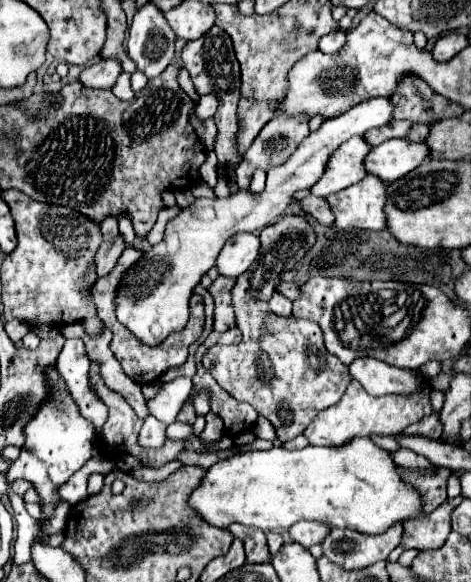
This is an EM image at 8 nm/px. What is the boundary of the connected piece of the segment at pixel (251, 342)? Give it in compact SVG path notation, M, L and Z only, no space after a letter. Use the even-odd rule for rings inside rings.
M284 215L274 225L262 229L260 255L250 269L238 277L232 289L232 305L236 311L236 325L242 331L242 343L210 347L202 357L204 369L212 373L218 385L238 401L250 403L266 417L274 425L280 441L290 441L304 433L320 411L340 401L344 389L352 381L348 367L324 349L322 333L316 323L292 317L272 317L272 313L268 313L268 301L280 273L292 269L310 249L314 239L314 229L300 215Z

